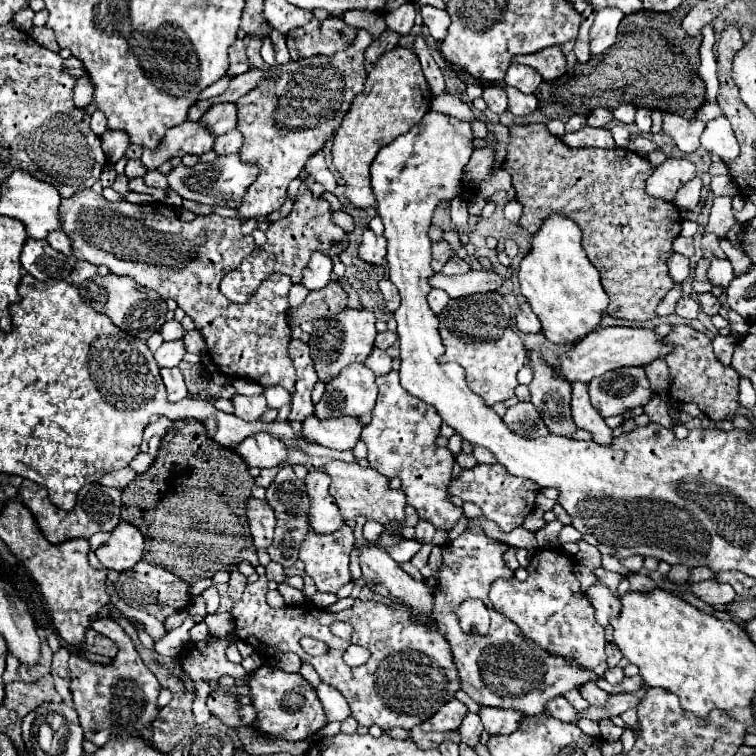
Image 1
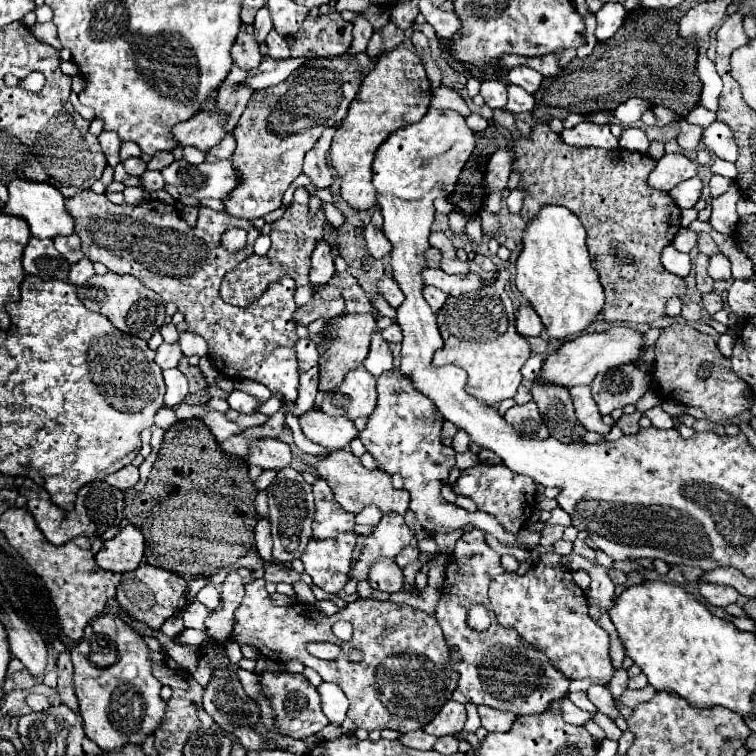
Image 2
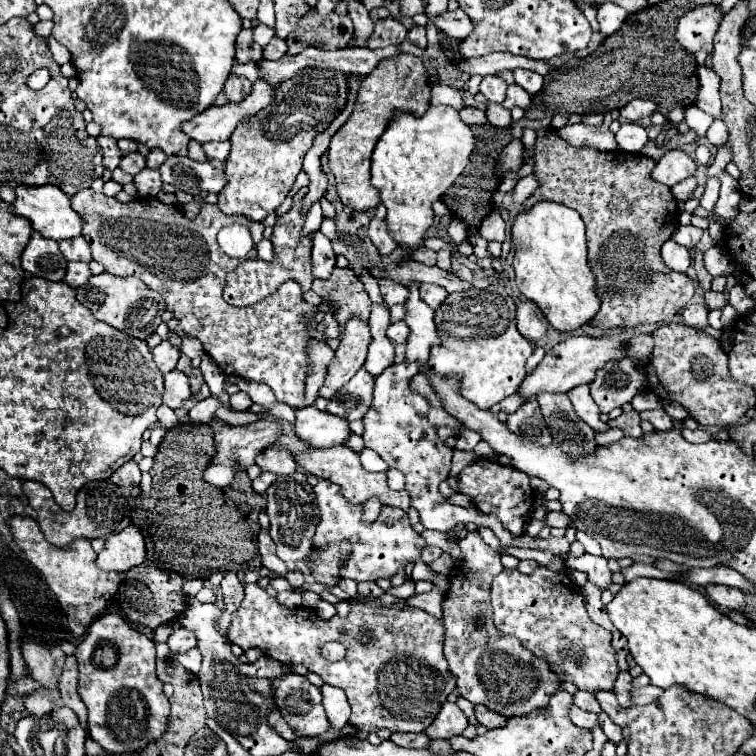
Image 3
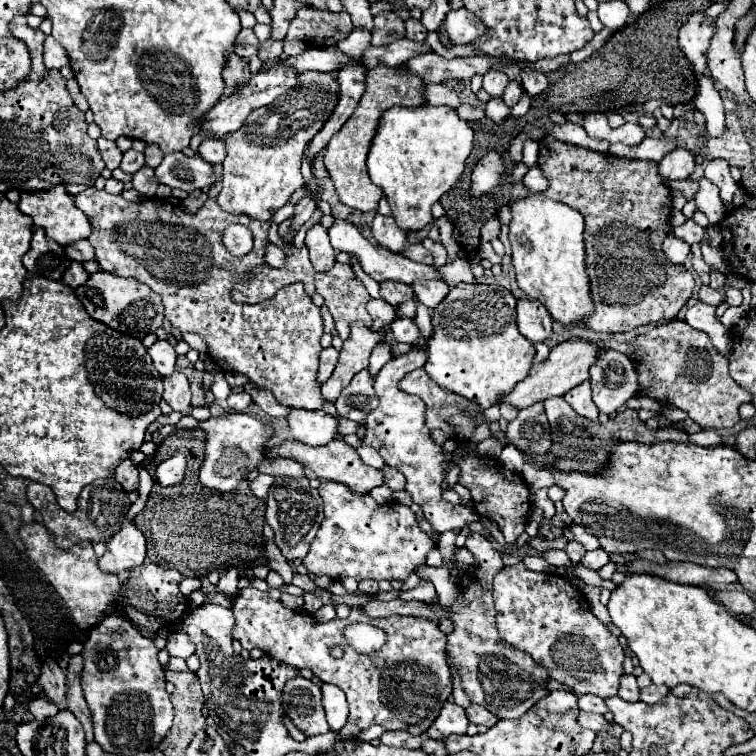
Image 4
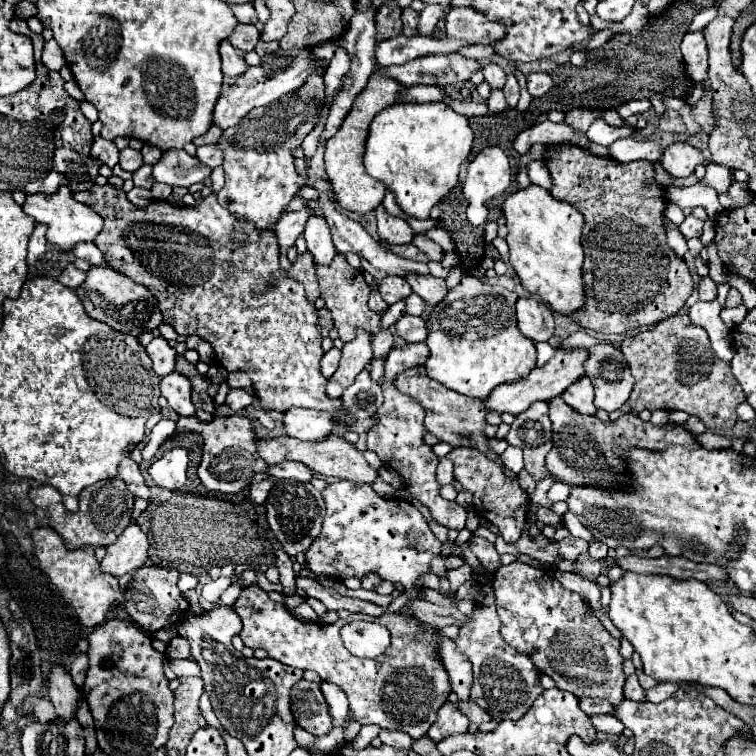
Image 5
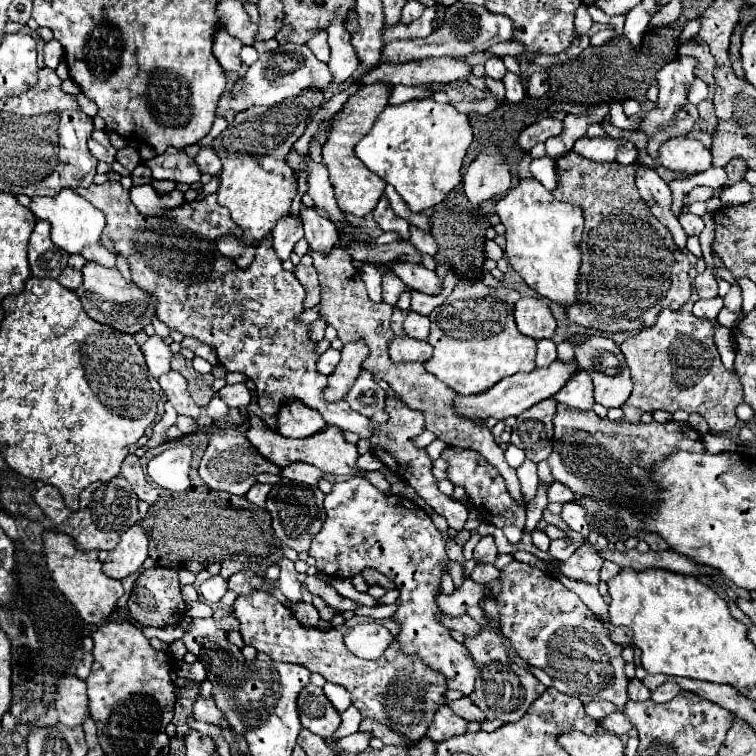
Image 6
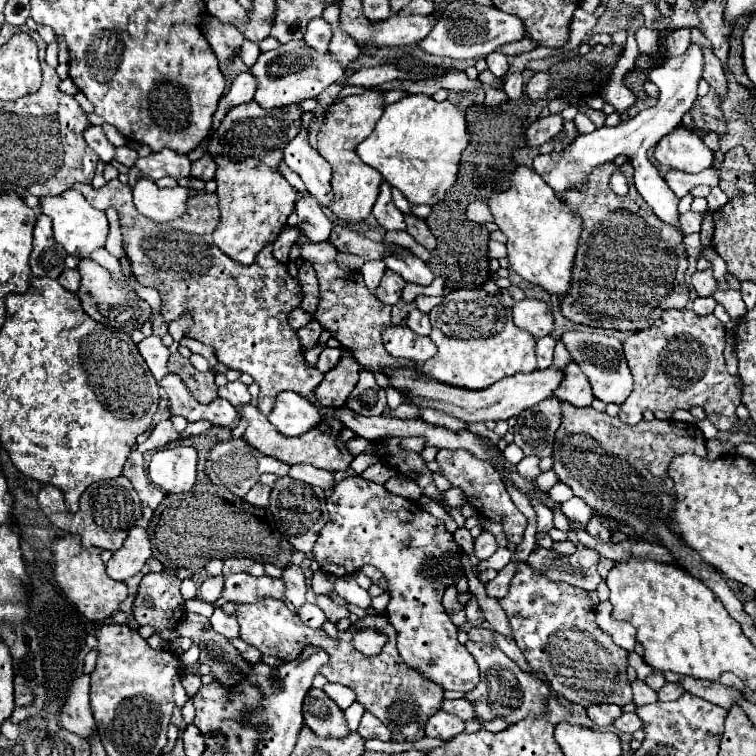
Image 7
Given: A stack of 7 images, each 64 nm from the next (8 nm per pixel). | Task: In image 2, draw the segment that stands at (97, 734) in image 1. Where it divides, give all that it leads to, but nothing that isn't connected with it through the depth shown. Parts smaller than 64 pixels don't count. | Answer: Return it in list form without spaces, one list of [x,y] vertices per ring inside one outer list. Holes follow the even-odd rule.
[[[102,614],[92,622],[92,630],[96,636],[106,636],[112,642],[120,642],[118,658],[108,668],[98,668],[88,660],[90,640],[84,638],[78,642],[70,654],[74,662],[74,684],[76,696],[80,702],[80,714],[84,720],[86,736],[96,742],[102,750],[112,752],[124,746],[142,746],[148,736],[156,732],[162,724],[166,700],[160,696],[162,684],[152,676],[152,660],[150,648],[140,634],[136,634],[126,622],[122,622],[116,614]]]

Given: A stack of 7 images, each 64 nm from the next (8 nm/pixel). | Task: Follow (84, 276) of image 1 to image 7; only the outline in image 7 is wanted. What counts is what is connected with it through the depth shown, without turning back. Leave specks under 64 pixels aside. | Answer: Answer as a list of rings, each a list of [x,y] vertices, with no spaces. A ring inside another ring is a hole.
[[[64,270],[58,278],[58,282],[68,290],[68,292],[78,292],[78,286],[80,286],[80,274],[78,270]]]

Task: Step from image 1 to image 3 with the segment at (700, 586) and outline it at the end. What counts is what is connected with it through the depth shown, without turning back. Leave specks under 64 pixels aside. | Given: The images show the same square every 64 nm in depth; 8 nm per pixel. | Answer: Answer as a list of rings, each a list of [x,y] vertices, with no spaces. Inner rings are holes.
[[[706,586],[706,596],[724,610],[744,610],[746,606],[746,594],[728,586]]]

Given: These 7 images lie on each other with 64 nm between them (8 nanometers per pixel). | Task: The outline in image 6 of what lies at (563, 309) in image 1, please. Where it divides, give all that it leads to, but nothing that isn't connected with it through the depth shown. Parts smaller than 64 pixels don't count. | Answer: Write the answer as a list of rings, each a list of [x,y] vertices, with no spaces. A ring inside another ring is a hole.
[[[524,178],[516,188],[510,188],[498,202],[496,214],[506,232],[506,256],[510,266],[532,286],[538,294],[570,306],[576,302],[576,280],[580,268],[580,236],[584,228],[584,216],[578,206],[560,202],[538,180]]]

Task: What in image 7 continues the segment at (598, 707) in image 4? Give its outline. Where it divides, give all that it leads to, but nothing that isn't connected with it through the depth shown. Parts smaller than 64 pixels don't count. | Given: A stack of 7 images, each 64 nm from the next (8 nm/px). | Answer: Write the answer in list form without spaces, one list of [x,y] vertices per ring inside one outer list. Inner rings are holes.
[[[598,704],[598,706],[592,706],[592,708],[586,708],[586,714],[600,728],[610,728],[612,720],[616,720],[616,716],[622,714],[622,708],[616,706],[616,704]]]

